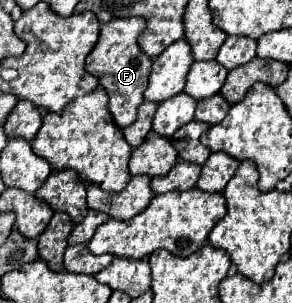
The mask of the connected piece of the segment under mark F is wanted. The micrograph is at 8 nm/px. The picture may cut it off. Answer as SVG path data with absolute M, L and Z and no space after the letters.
M127 17L127 19L113 19L101 27L99 41L95 49L87 57L87 71L99 77L101 87L109 93L109 111L113 115L115 125L121 129L131 125L137 117L137 109L143 103L143 93L147 89L147 79L151 73L151 57L147 57L141 49L137 39L147 29L147 23L141 17Z

